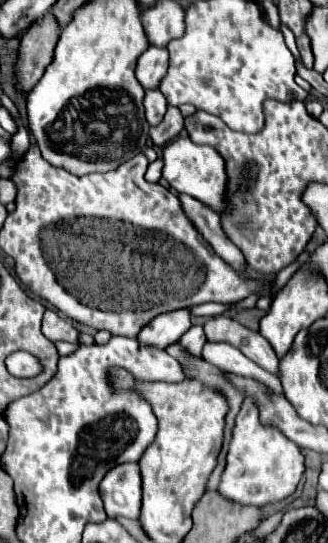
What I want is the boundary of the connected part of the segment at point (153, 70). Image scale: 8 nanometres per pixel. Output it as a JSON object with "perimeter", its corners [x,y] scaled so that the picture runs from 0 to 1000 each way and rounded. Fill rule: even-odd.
{"perimeter":[[[451,87],[415,120],[415,145],[439,164],[476,164],[512,127],[512,94]]]}

